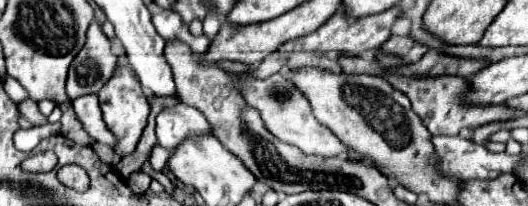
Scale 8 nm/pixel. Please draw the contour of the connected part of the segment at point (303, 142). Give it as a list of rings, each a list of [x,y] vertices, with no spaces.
[[[242,74],[242,76],[236,76],[236,88],[240,90],[240,94],[248,102],[248,106],[252,106],[260,112],[260,118],[264,120],[266,128],[278,140],[300,148],[304,154],[338,156],[346,150],[346,146],[332,134],[332,130],[328,130],[324,124],[316,122],[308,100],[282,74],[272,74],[266,80],[256,80],[256,90],[254,90],[254,78],[250,78],[250,76],[244,78],[244,74]]]

